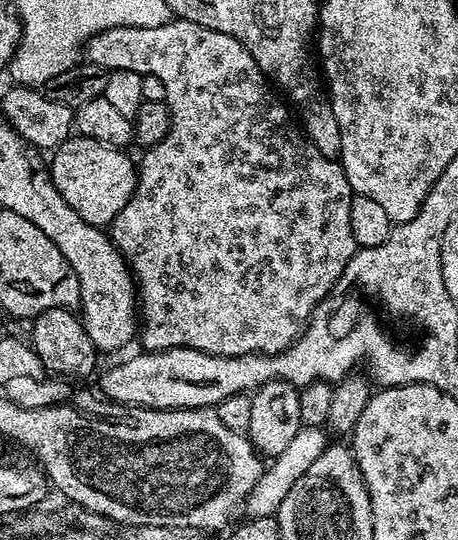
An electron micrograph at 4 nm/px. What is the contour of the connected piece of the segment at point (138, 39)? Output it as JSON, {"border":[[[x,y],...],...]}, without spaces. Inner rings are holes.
{"border":[[[177,17],[171,18],[169,23],[158,25],[156,27],[117,27],[116,29],[108,29],[107,31],[99,31],[93,35],[91,39],[84,44],[84,59],[87,63],[95,63],[104,68],[105,71],[119,71],[120,69],[128,69],[129,71],[138,71],[143,75],[151,75],[152,77],[160,77],[160,81],[166,87],[165,105],[170,110],[170,128],[164,137],[162,143],[158,143],[155,147],[149,148],[145,152],[146,155],[140,159],[140,166],[137,168],[138,184],[134,187],[132,197],[128,201],[128,205],[124,205],[124,209],[120,209],[120,213],[114,218],[112,226],[109,228],[108,234],[114,243],[118,246],[119,253],[126,259],[127,265],[132,269],[132,274],[136,280],[136,298],[140,304],[140,343],[142,343],[147,352],[149,351],[170,351],[174,347],[187,347],[188,349],[196,349],[203,351],[209,355],[223,355],[224,357],[241,357],[241,355],[278,355],[281,351],[287,351],[298,336],[306,330],[306,324],[310,318],[314,316],[317,307],[330,296],[336,281],[344,273],[344,269],[348,265],[348,261],[352,261],[355,251],[359,250],[359,245],[352,237],[352,201],[355,193],[350,188],[348,177],[344,173],[341,162],[338,159],[329,159],[324,157],[324,153],[320,153],[320,149],[316,149],[316,145],[305,137],[300,137],[299,132],[290,128],[290,115],[286,112],[287,104],[273,90],[266,91],[268,80],[262,74],[262,70],[256,65],[256,61],[252,57],[252,53],[248,53],[248,49],[244,49],[244,45],[240,45],[240,41],[236,41],[236,37],[232,37],[228,33],[216,33],[216,29],[208,29],[196,25],[187,19]]]}

